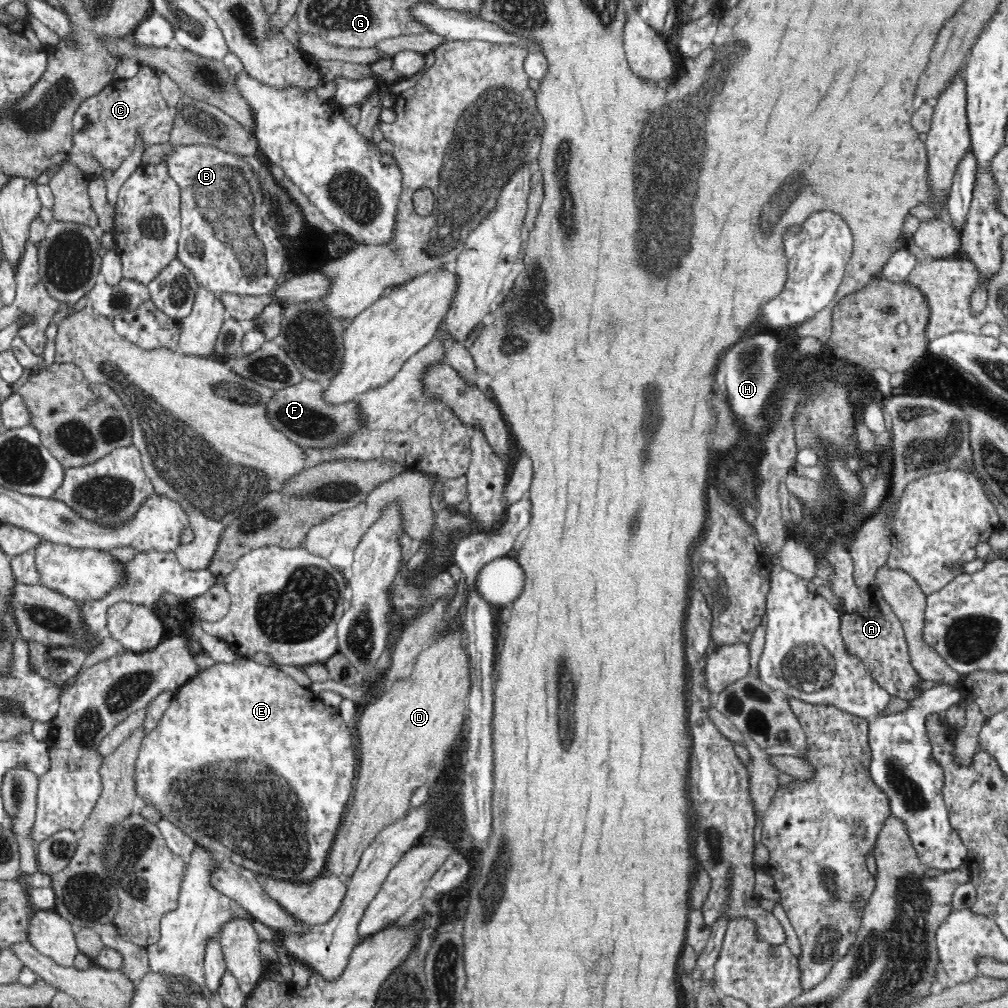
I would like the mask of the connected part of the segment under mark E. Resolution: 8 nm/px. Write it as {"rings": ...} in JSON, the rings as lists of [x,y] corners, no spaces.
{"rings":[[[240,655],[230,664],[218,662],[202,670],[200,676],[190,680],[180,688],[178,694],[173,695],[156,726],[150,732],[143,732],[132,777],[134,777],[136,796],[146,803],[154,804],[154,807],[162,812],[165,820],[180,828],[197,845],[206,847],[219,861],[228,860],[231,864],[252,870],[255,874],[276,876],[280,880],[308,881],[314,880],[316,876],[322,876],[322,872],[325,872],[324,862],[328,850],[332,848],[332,840],[336,838],[336,832],[340,829],[345,816],[344,810],[348,808],[354,776],[356,776],[356,749],[352,745],[352,735],[346,723],[336,715],[332,707],[324,704],[320,697],[275,667],[260,666],[256,661]]]}

